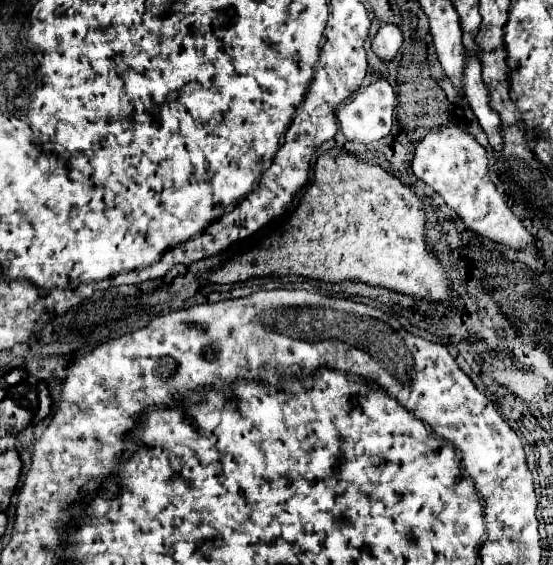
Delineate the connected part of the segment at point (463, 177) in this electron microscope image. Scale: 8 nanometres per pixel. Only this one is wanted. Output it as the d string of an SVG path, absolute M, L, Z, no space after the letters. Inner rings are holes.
M453 126L429 132L417 144L411 168L419 180L443 196L447 206L451 206L475 234L509 248L527 248L533 244L533 236L525 230L521 220L509 210L507 202L497 192L489 170L487 150L465 130Z

